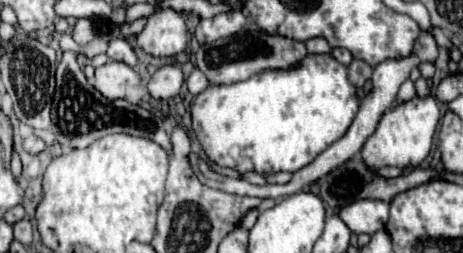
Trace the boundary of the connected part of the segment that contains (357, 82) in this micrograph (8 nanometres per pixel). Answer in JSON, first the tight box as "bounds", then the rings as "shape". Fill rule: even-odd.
{"bounds":[348,60,372,88],"shape":[[[352,60],[348,66],[348,78],[356,88],[362,88],[362,80],[368,80],[370,74],[372,74],[372,68],[362,60]]]}

